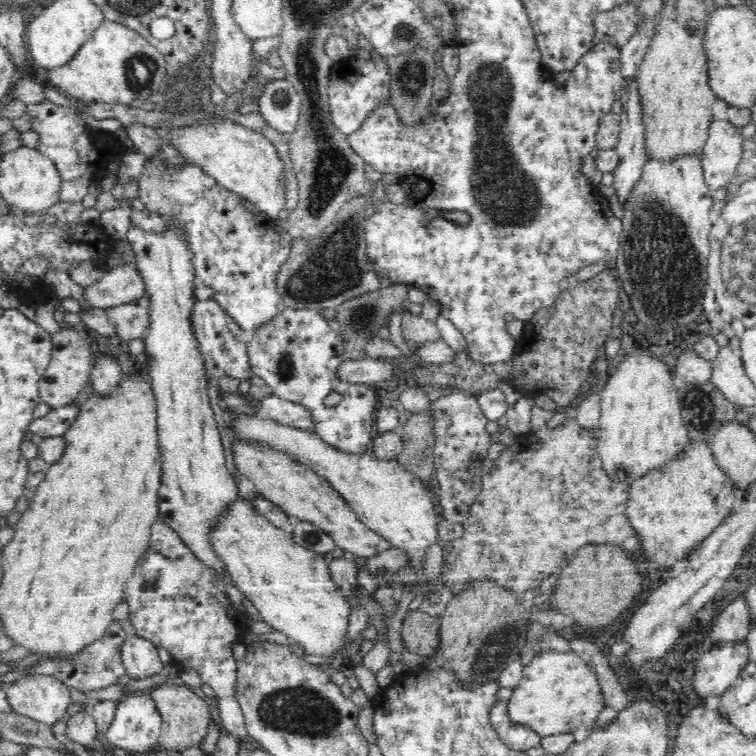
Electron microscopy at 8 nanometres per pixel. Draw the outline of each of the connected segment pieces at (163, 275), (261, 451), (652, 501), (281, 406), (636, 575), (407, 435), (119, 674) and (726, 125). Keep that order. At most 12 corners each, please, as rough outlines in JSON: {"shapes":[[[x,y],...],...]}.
{"shapes":[[[126,231],[152,322],[159,519],[221,576],[210,534],[241,498],[189,316],[190,249]],[[234,440],[236,468],[294,521],[360,558],[380,554],[330,483],[269,447]],[[710,440],[634,480],[630,523],[658,564],[740,501]],[[273,394],[254,404],[280,425],[314,431],[311,413]],[[618,544],[578,550],[550,600],[602,628],[644,580]],[[429,409],[399,428],[397,459],[426,484],[435,472],[436,419]],[[128,631],[106,634],[69,660],[42,660],[25,676],[53,676],[78,692],[127,678]],[[714,120],[701,148],[706,184],[726,186],[742,160],[741,128]]]}

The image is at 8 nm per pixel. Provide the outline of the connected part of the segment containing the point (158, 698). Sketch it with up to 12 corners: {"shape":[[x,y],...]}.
{"shape":[[192,688],[151,689],[162,715],[159,744],[181,751],[202,746],[210,706]]}

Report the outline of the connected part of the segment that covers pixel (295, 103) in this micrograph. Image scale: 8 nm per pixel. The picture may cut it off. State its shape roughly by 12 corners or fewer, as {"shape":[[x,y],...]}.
{"shape":[[286,79],[264,85],[259,114],[282,134],[298,128],[301,93]]}

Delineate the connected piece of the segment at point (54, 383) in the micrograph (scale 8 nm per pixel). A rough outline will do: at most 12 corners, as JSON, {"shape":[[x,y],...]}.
{"shape":[[62,327],[40,380],[44,404],[71,405],[93,368],[89,337]]}

